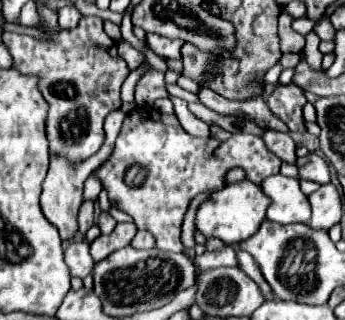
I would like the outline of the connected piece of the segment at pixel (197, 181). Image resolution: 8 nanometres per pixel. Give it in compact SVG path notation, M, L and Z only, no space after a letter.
M136 108L130 114L126 114L114 152L108 158L108 162L98 170L98 178L104 184L112 206L126 212L134 220L138 230L150 232L156 238L156 248L166 250L166 252L182 252L180 226L194 196L208 192L208 190L224 188L226 174L232 168L242 168L250 182L260 184L264 178L280 172L280 164L282 160L264 146L260 136L234 134L232 138L220 140L220 142L214 138L196 138L196 136L190 136L180 126L176 116L166 116L154 108Z

